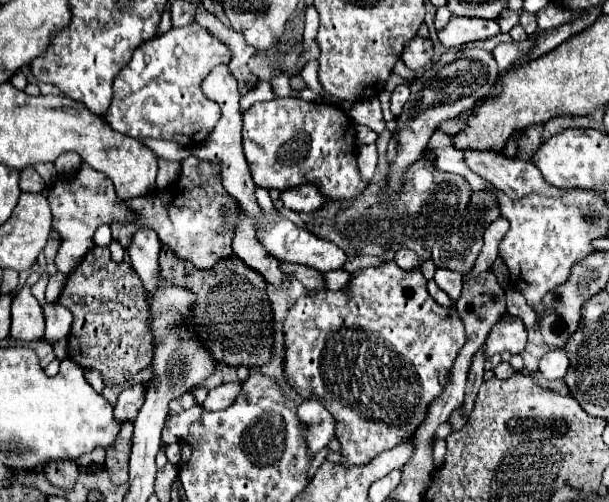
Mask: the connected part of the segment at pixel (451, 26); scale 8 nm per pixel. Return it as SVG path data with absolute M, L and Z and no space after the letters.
M452 17L450 23L438 31L438 39L444 47L462 47L472 41L486 41L496 37L500 31L496 21L476 19L476 17Z

